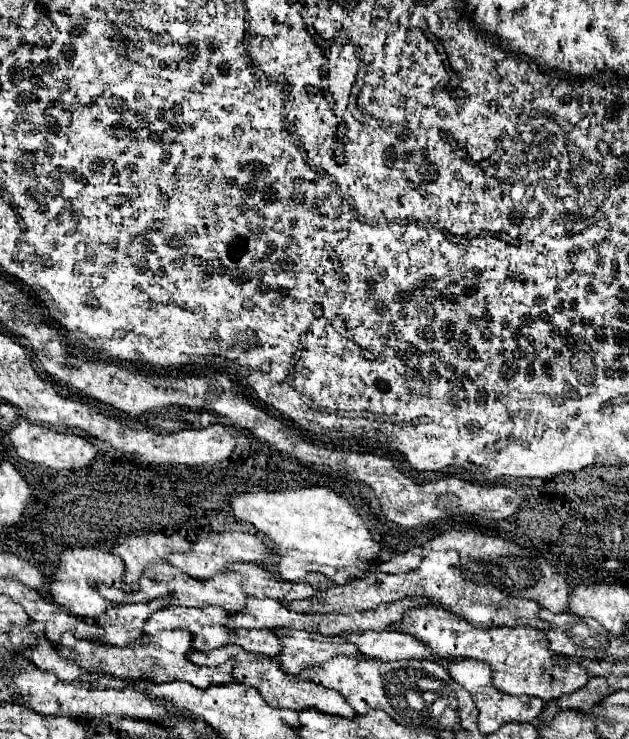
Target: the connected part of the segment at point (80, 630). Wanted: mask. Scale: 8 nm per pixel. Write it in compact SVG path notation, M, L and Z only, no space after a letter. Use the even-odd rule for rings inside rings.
M81 621L77 625L75 636L78 639L98 640L104 635L104 630L94 624Z

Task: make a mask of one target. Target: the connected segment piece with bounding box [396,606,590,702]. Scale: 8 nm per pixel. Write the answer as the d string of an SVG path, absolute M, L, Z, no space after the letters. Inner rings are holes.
M420 606L412 608L402 624L396 630L404 634L412 634L424 644L432 646L434 652L446 658L476 658L488 662L494 672L494 684L498 690L512 696L538 696L544 702L552 702L564 694L572 694L584 688L590 680L586 668L576 664L574 660L566 660L562 656L552 656L550 640L542 630L516 626L516 628L476 628L468 624L464 618L454 612L444 610L442 606Z

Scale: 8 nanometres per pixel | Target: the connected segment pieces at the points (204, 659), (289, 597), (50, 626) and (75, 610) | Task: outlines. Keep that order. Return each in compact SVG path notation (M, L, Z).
M224 646L224 648L218 648L218 650L212 650L212 652L194 652L192 654L192 660L196 660L196 664L208 664L208 666L220 666L222 664L222 654L228 652L232 656L236 656L238 660L238 668L236 668L236 680L240 684L246 684L246 686L252 686L256 688L264 700L274 706L274 708L290 708L290 710L296 710L296 712L304 712L304 710L318 710L318 712L326 712L326 714L340 714L344 718L356 718L356 712L354 708L348 706L348 702L344 700L344 696L340 696L336 690L328 690L312 680L304 680L304 678L296 678L292 674L286 674L280 664L276 664L274 660L270 660L268 656L262 656L262 654L250 654L246 652L244 648L240 646Z
M286 582L284 584L284 602L294 602L294 600L306 600L314 596L318 588L306 584L306 582Z
M57 613L53 619L49 619L45 623L45 631L47 638L56 643L58 638L68 631L68 615L65 613Z
M72 548L72 550L62 552L62 556L60 556L58 568L52 576L50 594L52 594L54 602L64 606L70 614L94 620L94 618L104 616L108 608L118 606L118 604L106 600L104 596L100 596L94 582L102 582L102 584L108 584L114 588L124 588L124 562L122 562L122 558L116 554L110 554L110 552L102 552L102 550Z

